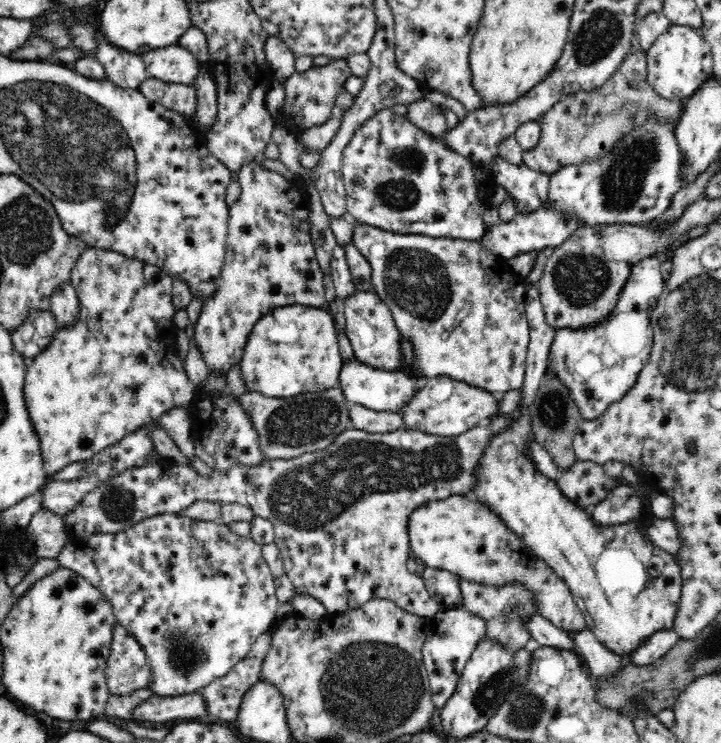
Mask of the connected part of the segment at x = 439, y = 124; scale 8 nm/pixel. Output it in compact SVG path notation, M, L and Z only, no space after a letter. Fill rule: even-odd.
M426 98L408 103L405 119L416 128L430 135L442 134L446 129L446 118L442 107Z

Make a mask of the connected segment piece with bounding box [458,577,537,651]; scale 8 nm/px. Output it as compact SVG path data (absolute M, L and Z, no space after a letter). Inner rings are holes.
M459 577L458 581L460 581L460 590L462 591L462 608L482 617L482 619L486 619L486 639L496 639L496 641L500 641L500 643L506 645L512 651L524 647L531 638L521 622L530 613L537 612L532 595L521 586L515 586L515 584L508 584L504 588L494 588L462 580Z

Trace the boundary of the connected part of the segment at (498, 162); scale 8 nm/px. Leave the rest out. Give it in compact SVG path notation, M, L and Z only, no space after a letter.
M500 155L486 166L496 185L503 186L510 193L510 200L516 202L518 211L533 211L547 202L550 175L522 165L510 164Z

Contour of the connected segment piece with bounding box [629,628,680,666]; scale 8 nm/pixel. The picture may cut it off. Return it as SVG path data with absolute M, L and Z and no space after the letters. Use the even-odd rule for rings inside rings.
M666 628L652 634L630 658L629 664L648 666L661 659L680 640L680 635L672 628Z

